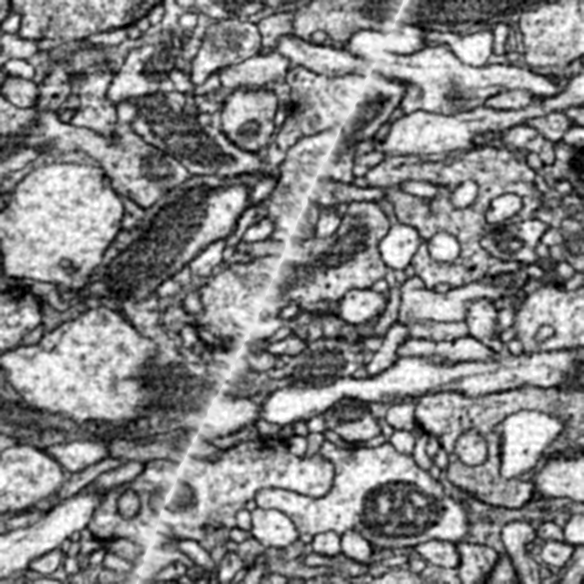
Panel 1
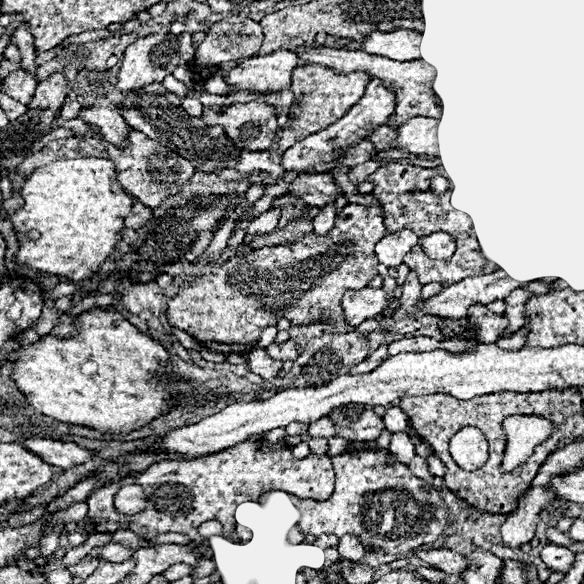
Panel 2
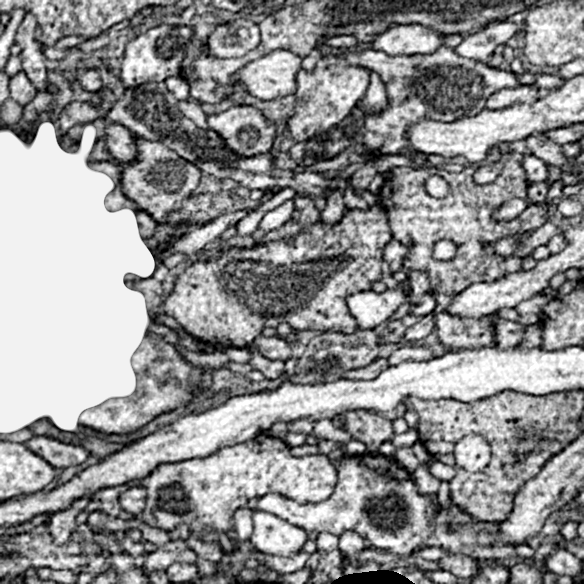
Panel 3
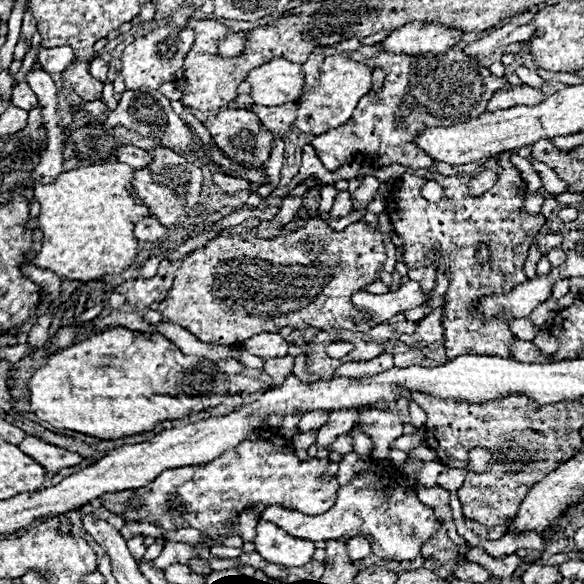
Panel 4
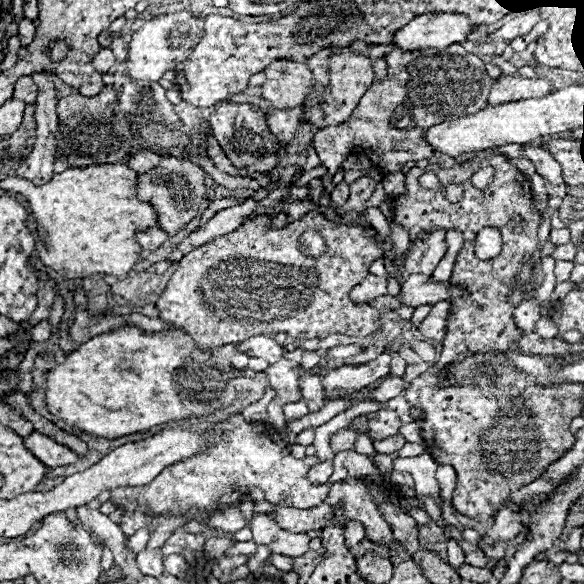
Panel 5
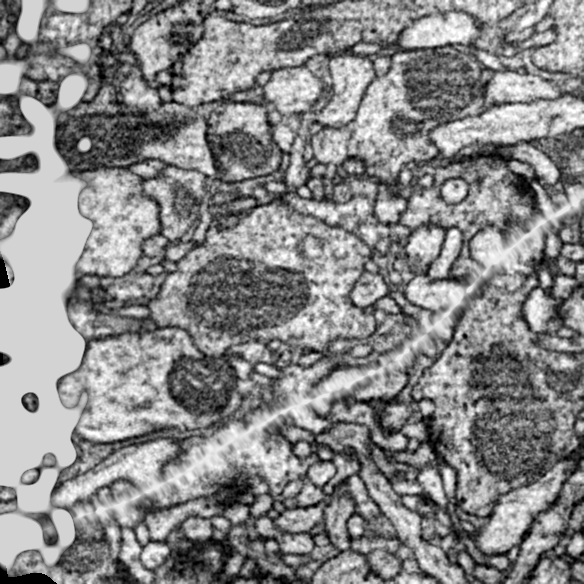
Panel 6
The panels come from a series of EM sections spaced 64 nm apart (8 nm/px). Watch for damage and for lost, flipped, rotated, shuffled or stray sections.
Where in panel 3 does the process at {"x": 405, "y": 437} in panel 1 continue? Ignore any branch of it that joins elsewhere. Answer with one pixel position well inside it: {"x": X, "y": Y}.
{"x": 405, "y": 456}

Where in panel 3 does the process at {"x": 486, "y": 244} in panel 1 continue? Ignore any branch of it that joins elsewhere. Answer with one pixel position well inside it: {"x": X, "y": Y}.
{"x": 521, "y": 246}

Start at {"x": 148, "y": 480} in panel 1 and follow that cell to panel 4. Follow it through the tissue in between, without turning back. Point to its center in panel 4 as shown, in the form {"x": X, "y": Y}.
{"x": 206, "y": 498}

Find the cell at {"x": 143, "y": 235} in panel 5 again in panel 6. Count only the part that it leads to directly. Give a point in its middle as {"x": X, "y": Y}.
{"x": 153, "y": 246}

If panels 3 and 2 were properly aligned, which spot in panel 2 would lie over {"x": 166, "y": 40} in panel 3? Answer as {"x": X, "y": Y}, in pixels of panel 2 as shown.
{"x": 166, "y": 39}

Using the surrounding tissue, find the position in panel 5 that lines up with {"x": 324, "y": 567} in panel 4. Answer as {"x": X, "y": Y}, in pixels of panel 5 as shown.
{"x": 319, "y": 557}

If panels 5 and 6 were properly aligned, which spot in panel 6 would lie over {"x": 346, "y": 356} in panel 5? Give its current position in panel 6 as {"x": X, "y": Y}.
{"x": 343, "y": 358}

